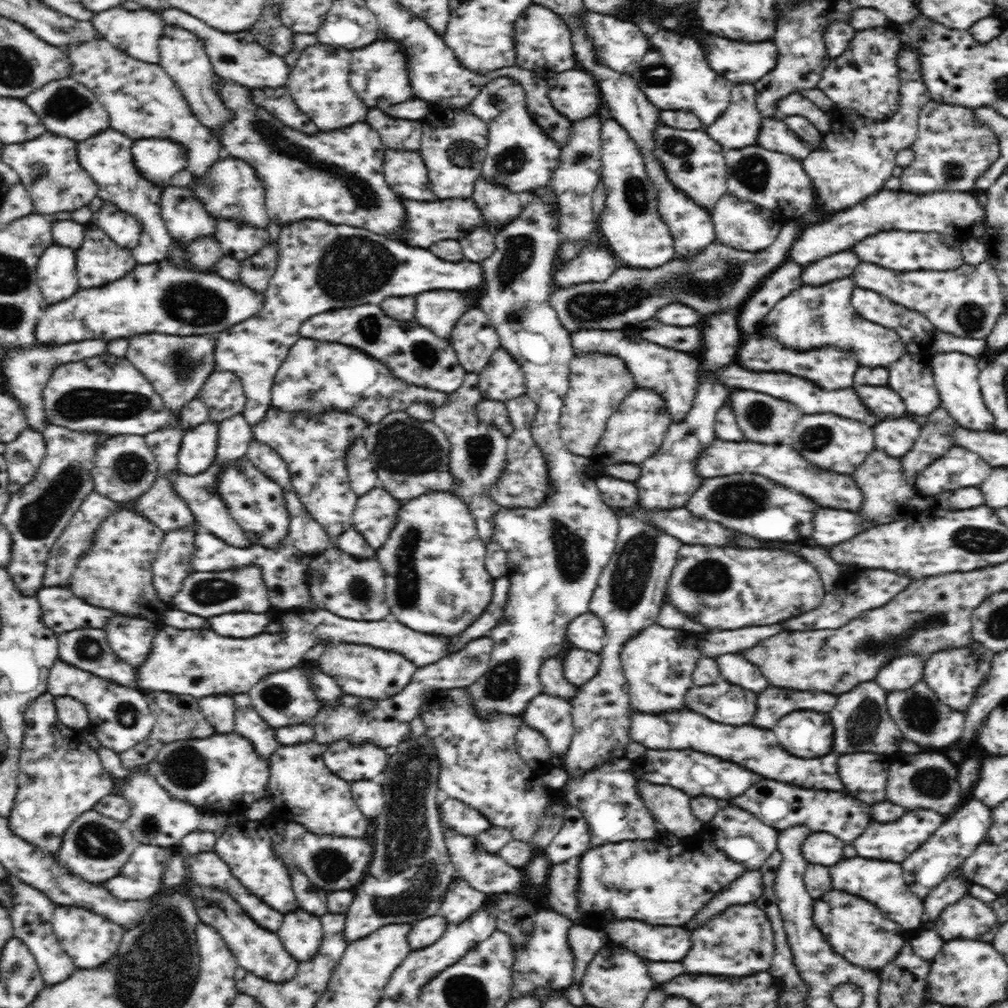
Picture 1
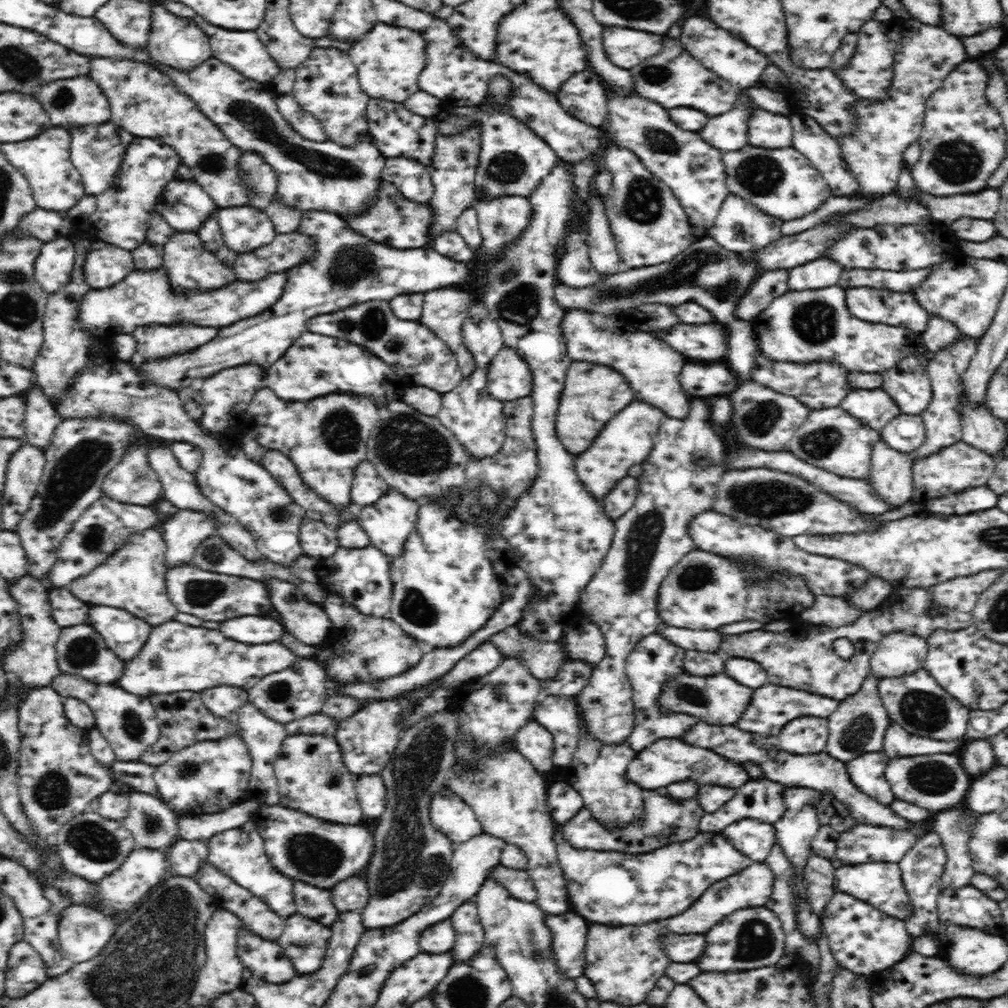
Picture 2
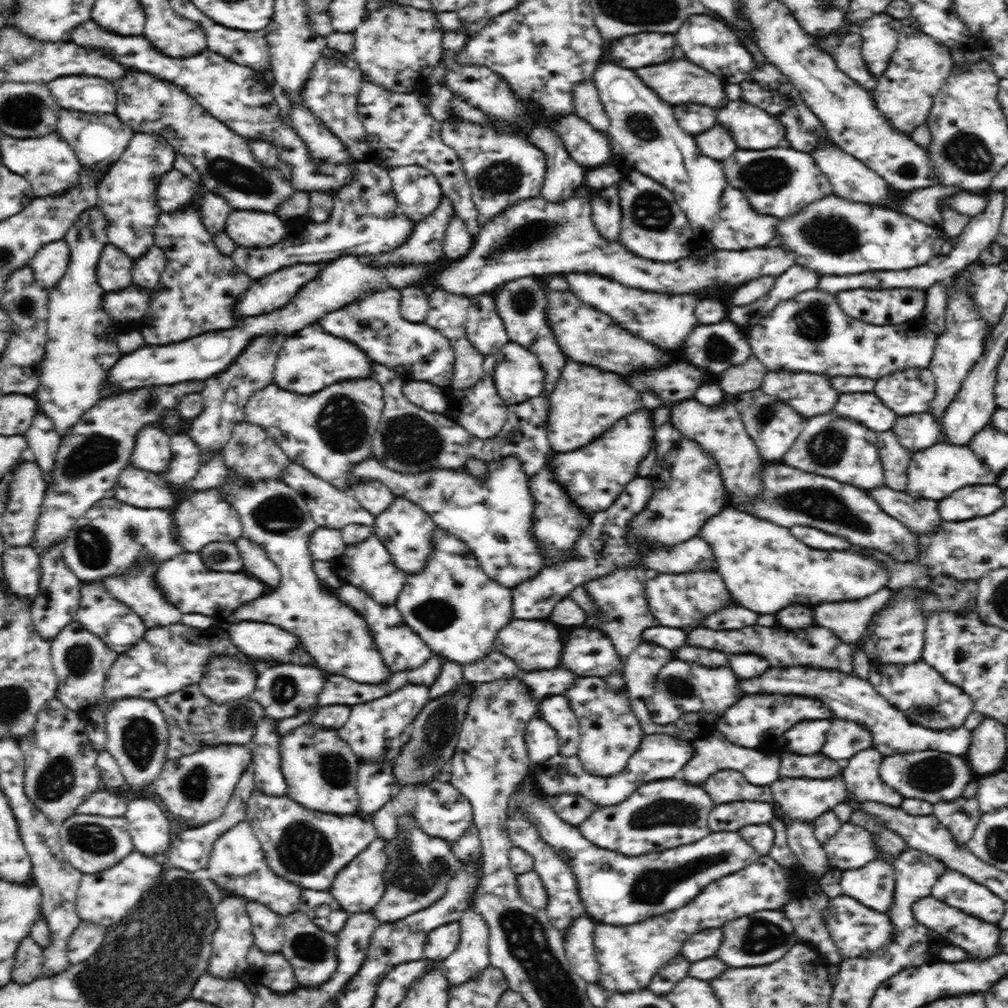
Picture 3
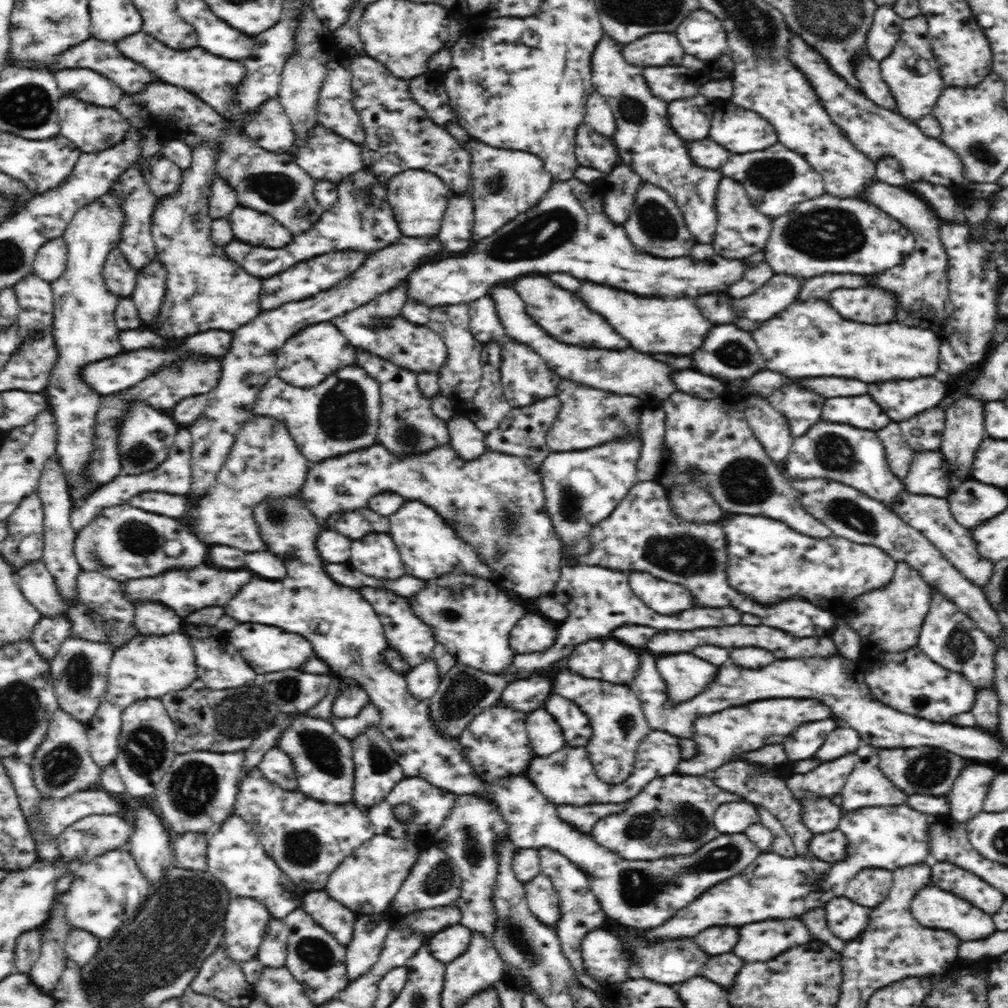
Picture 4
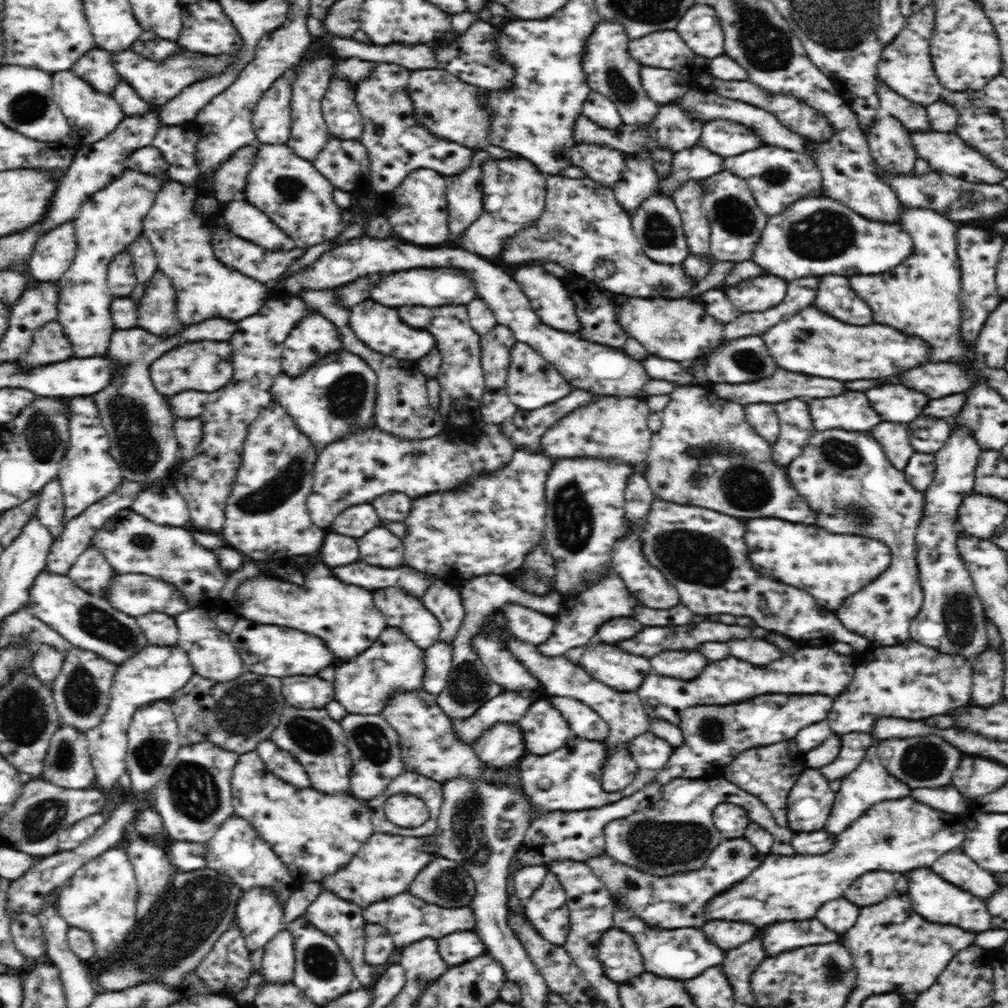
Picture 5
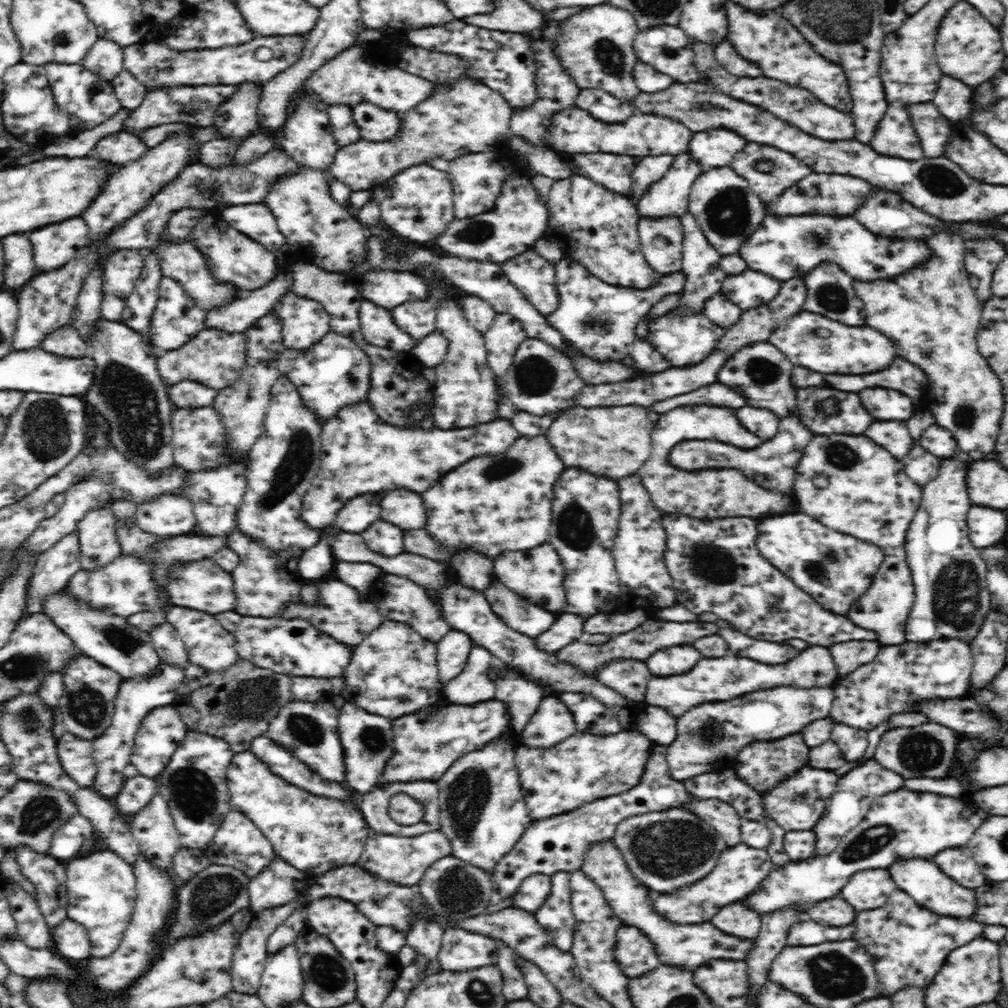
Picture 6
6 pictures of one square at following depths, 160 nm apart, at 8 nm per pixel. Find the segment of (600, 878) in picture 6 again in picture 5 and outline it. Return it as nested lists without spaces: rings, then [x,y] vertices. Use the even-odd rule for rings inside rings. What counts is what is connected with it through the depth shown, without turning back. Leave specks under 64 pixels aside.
[[[620,903],[616,905],[613,914],[613,927],[620,928],[633,937],[642,955],[644,970],[662,978],[690,980],[690,978],[702,974],[710,966],[721,965],[725,959],[725,951],[722,952],[721,948],[710,944],[710,940],[702,934],[702,930],[690,927],[678,928],[678,930],[664,930],[664,928],[660,930],[660,928],[646,924],[630,909],[622,907]]]

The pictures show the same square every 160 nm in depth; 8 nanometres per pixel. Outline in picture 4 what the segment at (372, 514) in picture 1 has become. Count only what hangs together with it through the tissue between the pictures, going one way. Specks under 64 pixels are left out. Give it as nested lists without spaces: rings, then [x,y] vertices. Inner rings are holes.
[[[418,500],[406,501],[393,515],[389,516],[387,534],[394,541],[402,558],[406,573],[424,580],[438,578],[452,571],[464,571],[474,577],[488,579],[491,570],[480,561],[477,552],[465,540],[460,540],[449,521],[433,508]]]

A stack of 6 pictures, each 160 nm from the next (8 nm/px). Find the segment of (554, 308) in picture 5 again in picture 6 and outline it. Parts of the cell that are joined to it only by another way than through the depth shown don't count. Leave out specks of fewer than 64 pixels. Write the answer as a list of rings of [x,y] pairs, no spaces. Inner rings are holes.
[[[533,248],[501,263],[506,278],[537,312],[548,317],[559,306],[555,263],[540,257]]]

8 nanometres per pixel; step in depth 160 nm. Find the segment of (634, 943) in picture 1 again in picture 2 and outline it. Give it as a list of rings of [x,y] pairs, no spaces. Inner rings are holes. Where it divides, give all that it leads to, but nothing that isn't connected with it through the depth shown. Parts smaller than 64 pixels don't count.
[[[666,934],[664,948],[672,962],[692,962],[702,956],[706,948],[704,934]]]

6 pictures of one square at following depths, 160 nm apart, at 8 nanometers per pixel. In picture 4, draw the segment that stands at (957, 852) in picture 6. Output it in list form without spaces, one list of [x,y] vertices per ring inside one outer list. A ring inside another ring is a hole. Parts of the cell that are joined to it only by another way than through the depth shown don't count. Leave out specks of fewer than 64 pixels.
[[[930,861],[930,864],[931,882],[942,890],[954,892],[964,900],[970,900],[986,914],[996,914],[1000,910],[1004,896],[979,876],[949,862]]]

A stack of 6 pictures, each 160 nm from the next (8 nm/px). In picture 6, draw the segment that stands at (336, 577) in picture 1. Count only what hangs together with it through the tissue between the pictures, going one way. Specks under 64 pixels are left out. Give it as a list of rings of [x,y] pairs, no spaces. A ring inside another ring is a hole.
[[[378,520],[362,532],[362,538],[372,552],[392,557],[404,553],[403,532],[402,528],[394,526],[390,521]]]

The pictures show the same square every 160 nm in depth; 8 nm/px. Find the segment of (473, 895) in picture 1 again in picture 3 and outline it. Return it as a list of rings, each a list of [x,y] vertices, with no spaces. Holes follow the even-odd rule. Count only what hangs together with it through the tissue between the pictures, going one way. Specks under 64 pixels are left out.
[[[467,909],[457,923],[461,930],[460,942],[448,958],[438,963],[452,986],[466,983],[491,965],[489,928],[483,916]]]

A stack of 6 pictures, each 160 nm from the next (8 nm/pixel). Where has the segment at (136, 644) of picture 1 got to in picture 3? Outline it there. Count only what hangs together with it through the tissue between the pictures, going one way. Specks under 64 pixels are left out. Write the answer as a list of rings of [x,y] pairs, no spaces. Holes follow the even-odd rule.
[[[86,581],[81,585],[80,608],[76,620],[98,638],[101,638],[108,645],[108,648],[118,654],[126,652],[128,646],[134,646],[139,640],[142,640],[144,633],[149,629],[131,608],[112,598],[103,587],[103,584],[97,581]]]

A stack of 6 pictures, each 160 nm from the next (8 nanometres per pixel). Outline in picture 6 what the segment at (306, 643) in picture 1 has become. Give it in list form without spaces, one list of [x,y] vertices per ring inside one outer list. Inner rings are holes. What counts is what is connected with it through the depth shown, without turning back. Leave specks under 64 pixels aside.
[[[160,661],[157,669],[142,681],[136,679],[122,679],[119,691],[115,698],[115,711],[110,726],[106,728],[103,735],[92,739],[93,759],[97,769],[93,790],[106,798],[115,798],[124,787],[126,778],[124,769],[130,764],[131,754],[134,748],[135,736],[141,727],[142,719],[149,714],[153,708],[172,704],[176,700],[177,688],[184,680],[184,669],[178,665],[170,665]]]

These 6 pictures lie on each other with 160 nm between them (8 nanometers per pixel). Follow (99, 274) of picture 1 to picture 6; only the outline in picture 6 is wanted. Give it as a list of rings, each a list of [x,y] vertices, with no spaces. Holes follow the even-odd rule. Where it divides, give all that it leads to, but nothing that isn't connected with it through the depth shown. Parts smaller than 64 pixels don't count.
[[[137,250],[116,251],[106,260],[101,272],[103,288],[106,292],[114,294],[122,300],[126,300],[141,275],[145,260]]]

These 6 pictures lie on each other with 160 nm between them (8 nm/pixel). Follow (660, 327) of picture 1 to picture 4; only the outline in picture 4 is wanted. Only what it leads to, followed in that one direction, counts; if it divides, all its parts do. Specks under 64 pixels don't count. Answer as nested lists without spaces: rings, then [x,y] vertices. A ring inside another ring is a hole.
[[[720,324],[710,328],[702,346],[690,357],[696,370],[716,378],[728,378],[722,382],[730,382],[736,378],[750,378],[756,372],[764,370],[764,358],[758,352],[758,346],[754,344],[750,331],[745,331],[734,326],[734,324]]]

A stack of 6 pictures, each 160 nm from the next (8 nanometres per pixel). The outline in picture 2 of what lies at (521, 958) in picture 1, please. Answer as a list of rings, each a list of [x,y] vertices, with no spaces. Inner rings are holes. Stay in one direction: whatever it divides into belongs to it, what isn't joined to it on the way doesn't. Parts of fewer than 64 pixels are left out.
[[[576,912],[546,914],[546,926],[552,933],[551,949],[561,973],[578,978],[585,968],[585,944],[590,922]]]

